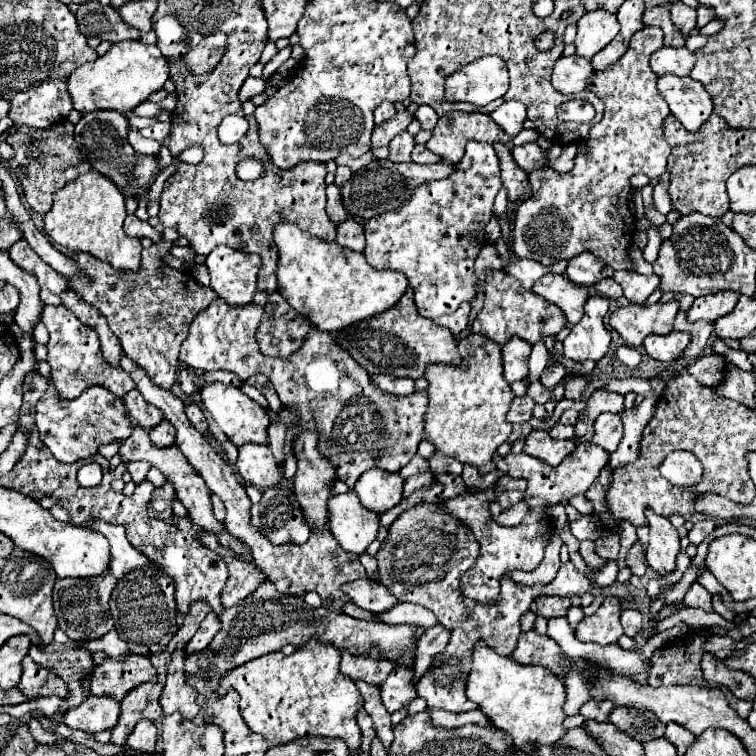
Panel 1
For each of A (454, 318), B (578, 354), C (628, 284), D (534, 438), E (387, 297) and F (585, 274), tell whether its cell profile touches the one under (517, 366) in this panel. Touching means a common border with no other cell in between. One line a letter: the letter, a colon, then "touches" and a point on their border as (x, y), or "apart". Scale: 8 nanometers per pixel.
A: apart
B: apart
C: apart
D: apart
E: apart
F: apart

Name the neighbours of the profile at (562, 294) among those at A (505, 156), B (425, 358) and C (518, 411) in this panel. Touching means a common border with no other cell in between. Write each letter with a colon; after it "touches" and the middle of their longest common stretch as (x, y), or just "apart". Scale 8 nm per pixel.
A: apart
B: apart
C: apart

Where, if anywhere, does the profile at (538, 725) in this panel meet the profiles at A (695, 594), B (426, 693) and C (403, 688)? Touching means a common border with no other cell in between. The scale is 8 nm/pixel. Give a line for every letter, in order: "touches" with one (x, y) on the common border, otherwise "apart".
A: apart
B: touches (466, 682)
C: apart

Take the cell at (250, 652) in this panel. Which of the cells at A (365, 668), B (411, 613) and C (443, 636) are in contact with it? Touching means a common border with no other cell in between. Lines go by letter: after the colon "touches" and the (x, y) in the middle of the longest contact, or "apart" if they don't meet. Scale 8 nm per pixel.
A: touches (369, 656)
B: touches (397, 624)
C: touches (415, 655)

